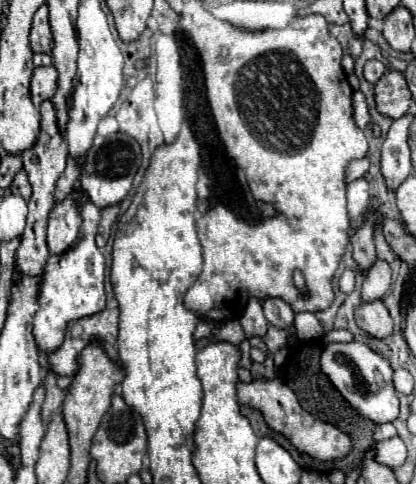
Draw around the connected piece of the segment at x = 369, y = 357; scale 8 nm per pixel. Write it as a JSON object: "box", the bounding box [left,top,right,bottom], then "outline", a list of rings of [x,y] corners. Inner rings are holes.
{"box":[320,341,400,425],"outline":[[[350,341],[350,343],[332,343],[326,345],[320,357],[322,373],[334,383],[334,387],[342,393],[342,397],[366,419],[374,421],[376,425],[394,421],[400,413],[400,403],[396,397],[396,389],[392,385],[392,367],[390,363],[374,353],[366,343]]]}

